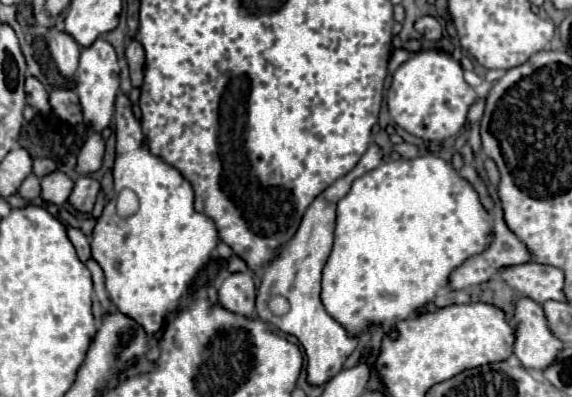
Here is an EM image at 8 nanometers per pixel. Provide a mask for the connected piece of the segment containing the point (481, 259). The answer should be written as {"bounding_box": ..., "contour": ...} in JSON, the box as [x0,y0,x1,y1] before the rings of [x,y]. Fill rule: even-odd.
{"bounding_box":[449,184,533,290],"contour":[[[489,184],[489,194],[493,196],[493,200],[495,200],[495,204],[497,204],[497,206],[495,206],[495,216],[493,216],[493,234],[495,234],[495,238],[493,238],[491,246],[489,246],[485,252],[481,252],[481,254],[477,254],[477,256],[471,256],[463,266],[459,266],[459,268],[451,274],[449,286],[451,286],[453,290],[461,290],[461,288],[467,288],[467,286],[473,286],[473,284],[483,284],[483,282],[487,282],[493,274],[501,272],[503,268],[533,262],[533,256],[531,256],[529,248],[505,226],[505,222],[503,222],[503,212],[501,212],[501,206],[499,206],[497,188],[495,188],[493,184]]]}

